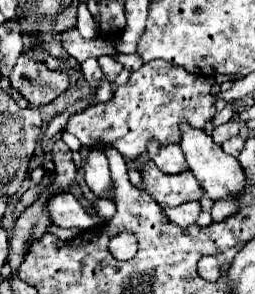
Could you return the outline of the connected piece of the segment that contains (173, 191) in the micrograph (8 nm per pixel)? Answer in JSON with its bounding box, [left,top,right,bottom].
[141,161,203,207]

